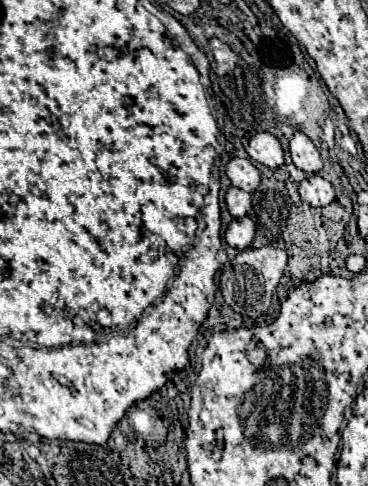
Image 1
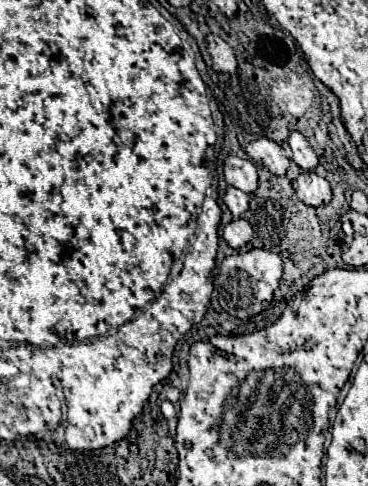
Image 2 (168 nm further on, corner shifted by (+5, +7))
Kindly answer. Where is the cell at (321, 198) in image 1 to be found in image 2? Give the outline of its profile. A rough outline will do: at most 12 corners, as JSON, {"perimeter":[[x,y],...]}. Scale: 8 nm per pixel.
{"perimeter":[[303,171],[297,197],[311,207],[331,201],[329,181]]}

